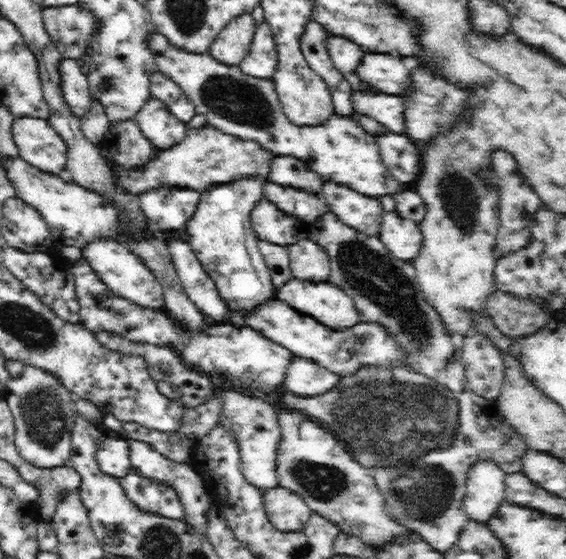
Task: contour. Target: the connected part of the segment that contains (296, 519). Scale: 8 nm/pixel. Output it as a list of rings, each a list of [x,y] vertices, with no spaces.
[[[283,486],[265,489],[263,504],[274,527],[285,533],[304,530],[313,513],[299,494]]]

